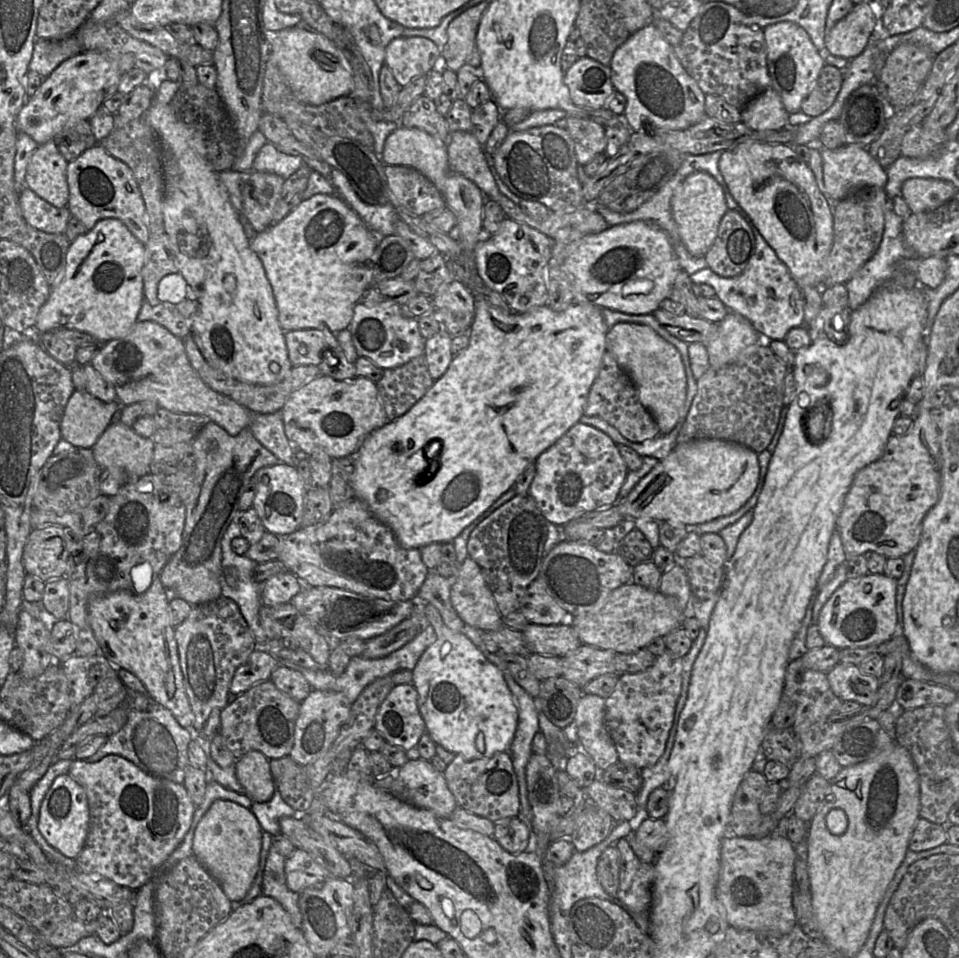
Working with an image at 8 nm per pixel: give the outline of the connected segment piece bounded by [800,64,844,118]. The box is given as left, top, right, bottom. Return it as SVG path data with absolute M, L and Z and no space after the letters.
M824 65L812 90L801 104L800 111L811 118L827 111L834 103L843 83L843 71Z

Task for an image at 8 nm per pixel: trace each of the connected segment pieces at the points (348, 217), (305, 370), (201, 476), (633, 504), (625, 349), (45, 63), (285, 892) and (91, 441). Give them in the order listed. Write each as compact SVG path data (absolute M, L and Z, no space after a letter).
M316 194L303 200L280 222L256 233L250 240L250 247L262 261L266 277L271 284L282 329L285 332L320 329L337 334L349 328L356 303L370 287L372 255L379 238L337 194Z
M192 334L187 335L182 340L184 342L188 360L196 373L199 375L199 377L210 388L225 396L228 396L237 403L249 409L251 412L274 413L276 411L280 411L293 391L297 390L301 386L309 383L310 381L321 375L318 366L302 365L293 367L288 375L281 382L274 385L257 385L241 382L225 375L220 370L213 368L200 352L197 344L193 339Z
M209 421L192 441L198 473L199 493L193 502L185 504L186 520L182 545L160 573L160 581L165 589L173 589L178 598L191 606L203 605L215 601L221 596L219 578L222 569L222 538L234 518L239 513L242 495L257 470L282 463L272 452L265 448L253 435L250 428L243 429L237 435L230 435L217 423Z
M696 439L683 443L677 443L670 453L647 474L632 489L629 495L617 502L621 514L625 518L636 519L639 517L652 518L658 522L680 522L686 526L701 524L714 519L728 516L739 510L754 494L759 480L759 462L758 453L739 443L721 440L721 439Z
M618 322L608 330L607 351L613 354L620 367L633 381L641 404L652 414L659 427L659 434L669 433L677 424L680 409L685 403L687 394L685 368L677 348L659 336L649 326L630 322Z
M75 35L61 41L35 38L28 70L46 78L63 61L84 52Z
M271 845L262 880L262 895L277 900L289 913L293 925L302 928L302 914L299 908L299 894L291 891L286 883L286 858Z
M74 390L61 419L61 437L76 448L92 448L121 407L118 400L105 403L85 390Z

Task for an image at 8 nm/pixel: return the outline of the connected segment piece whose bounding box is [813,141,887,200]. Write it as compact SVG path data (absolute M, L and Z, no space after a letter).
M815 142L823 162L823 181L833 199L842 200L865 187L883 187L887 174L883 167L860 145L844 145L831 150Z

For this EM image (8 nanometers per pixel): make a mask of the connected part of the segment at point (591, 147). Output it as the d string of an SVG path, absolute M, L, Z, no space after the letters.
M567 116L567 131L575 147L580 166L590 163L606 149L605 127L591 119Z

